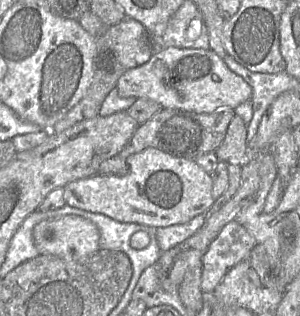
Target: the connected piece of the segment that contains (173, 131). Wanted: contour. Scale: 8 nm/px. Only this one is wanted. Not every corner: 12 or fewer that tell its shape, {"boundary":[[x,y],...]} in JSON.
{"boundary":[[162,109],[104,160],[124,175],[127,157],[154,147],[195,159],[215,152],[234,109]]}

